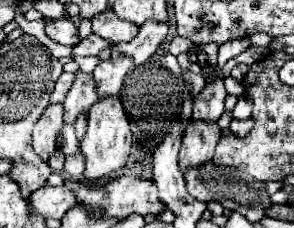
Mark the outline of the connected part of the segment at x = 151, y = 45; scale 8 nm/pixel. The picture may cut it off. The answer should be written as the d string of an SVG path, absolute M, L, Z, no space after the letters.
M148 21L140 27L140 33L136 39L132 39L128 43L118 43L114 47L112 59L116 59L118 55L124 53L124 55L130 55L136 65L140 65L158 49L158 45L164 41L166 33L168 33L168 23Z

